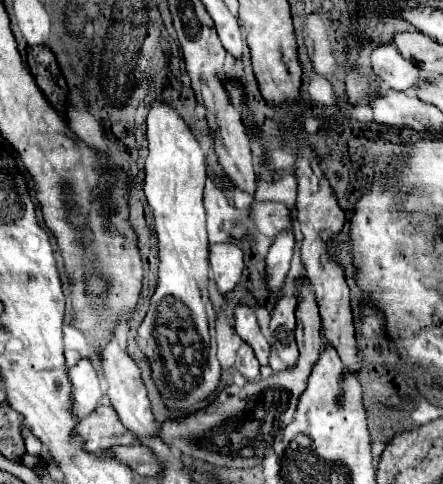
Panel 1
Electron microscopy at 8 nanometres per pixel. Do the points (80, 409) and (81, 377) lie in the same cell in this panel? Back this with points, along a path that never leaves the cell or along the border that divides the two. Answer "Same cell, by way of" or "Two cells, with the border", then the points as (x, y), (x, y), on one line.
Same cell, by way of (84, 393)

